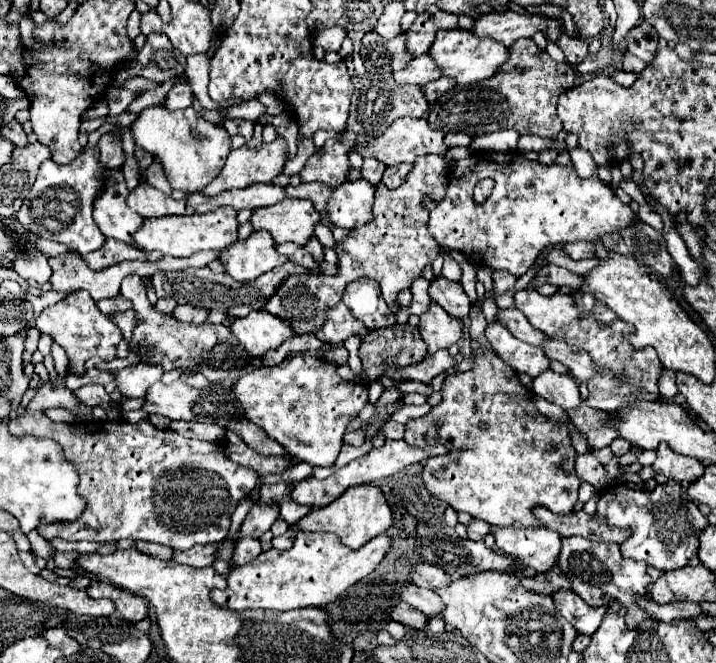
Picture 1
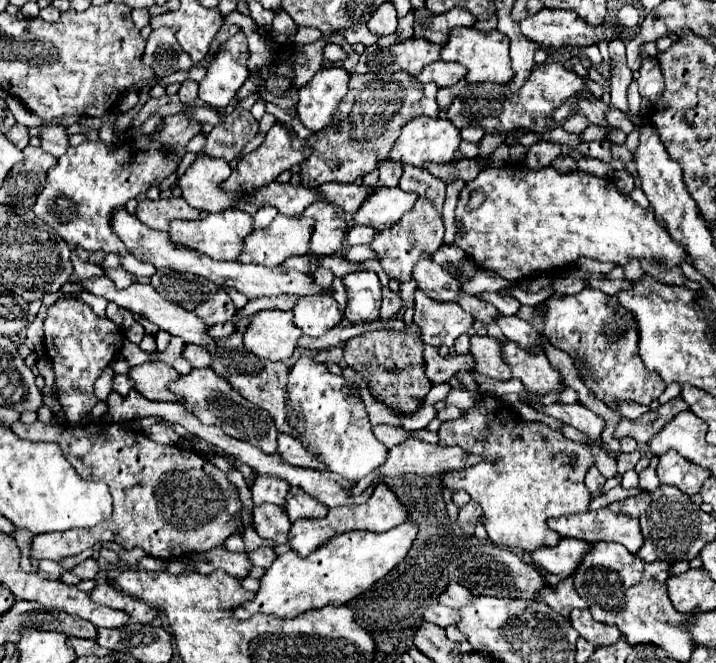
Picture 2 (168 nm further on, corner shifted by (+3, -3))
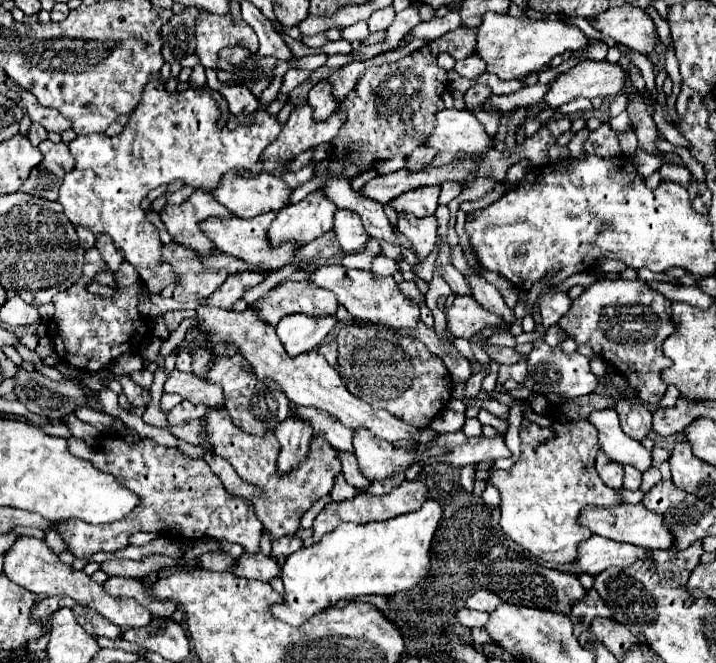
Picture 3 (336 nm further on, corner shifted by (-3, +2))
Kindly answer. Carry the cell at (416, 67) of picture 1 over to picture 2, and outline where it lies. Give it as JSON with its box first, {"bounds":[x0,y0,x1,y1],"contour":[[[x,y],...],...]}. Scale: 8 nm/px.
{"bounds":[416,60,464,86],"contour":[[[442,60],[428,64],[418,76],[416,80],[426,84],[426,82],[436,82],[438,86],[452,86],[458,80],[464,78],[464,68],[460,68],[460,64],[452,62],[452,64],[444,64]]]}

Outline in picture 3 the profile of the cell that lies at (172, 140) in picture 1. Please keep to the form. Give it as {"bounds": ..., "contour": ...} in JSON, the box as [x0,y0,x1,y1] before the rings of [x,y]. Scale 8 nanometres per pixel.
{"bounds":[214,175,292,219],"contour":[[[226,175],[222,187],[214,191],[214,197],[236,217],[248,219],[260,213],[280,211],[288,203],[292,191],[292,187],[274,175],[258,175],[258,179]]]}

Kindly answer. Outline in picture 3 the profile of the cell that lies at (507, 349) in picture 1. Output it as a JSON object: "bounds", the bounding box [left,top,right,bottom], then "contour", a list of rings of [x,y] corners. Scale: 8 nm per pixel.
{"bounds":[522,341,600,399],"contour":[[[536,341],[532,353],[528,355],[528,375],[522,381],[526,389],[532,389],[536,393],[556,393],[566,399],[590,395],[596,391],[600,379],[592,373],[590,369],[590,359],[580,355],[578,351],[574,353],[564,353],[560,347],[550,347],[544,341]]]}

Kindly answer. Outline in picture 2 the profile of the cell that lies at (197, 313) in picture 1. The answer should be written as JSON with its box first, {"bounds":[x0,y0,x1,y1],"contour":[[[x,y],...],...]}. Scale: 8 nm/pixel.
{"bounds":[194,290,236,326],"contour":[[[218,290],[212,300],[198,304],[194,312],[196,312],[196,316],[200,316],[200,320],[204,320],[208,326],[212,326],[212,324],[228,322],[234,316],[236,308],[234,308],[232,300],[228,298],[228,294],[224,290]]]}

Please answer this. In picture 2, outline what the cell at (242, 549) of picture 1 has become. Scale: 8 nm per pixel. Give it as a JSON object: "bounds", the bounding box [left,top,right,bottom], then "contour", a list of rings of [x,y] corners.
{"bounds":[246,548,276,568],"contour":[[[256,548],[252,552],[246,552],[248,554],[248,560],[254,564],[254,566],[260,566],[260,568],[268,568],[268,564],[272,564],[272,560],[276,558],[276,554],[272,552],[272,548]]]}

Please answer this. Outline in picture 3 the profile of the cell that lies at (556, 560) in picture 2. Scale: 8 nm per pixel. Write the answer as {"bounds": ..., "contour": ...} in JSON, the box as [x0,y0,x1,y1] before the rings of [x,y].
{"bounds":[578,535,650,575],"contour":[[[592,535],[582,547],[578,549],[578,565],[582,571],[590,575],[598,575],[610,567],[628,569],[638,559],[650,559],[650,553],[636,545],[616,543],[600,535]]]}

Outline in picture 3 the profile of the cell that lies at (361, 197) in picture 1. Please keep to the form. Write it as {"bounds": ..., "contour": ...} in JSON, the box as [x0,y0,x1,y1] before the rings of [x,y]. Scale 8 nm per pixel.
{"bounds":[390,185,440,217],"contour":[[[440,185],[432,187],[418,187],[418,191],[408,191],[406,195],[400,195],[390,203],[398,213],[404,209],[416,217],[428,217],[434,215],[438,207],[438,197],[440,197]]]}

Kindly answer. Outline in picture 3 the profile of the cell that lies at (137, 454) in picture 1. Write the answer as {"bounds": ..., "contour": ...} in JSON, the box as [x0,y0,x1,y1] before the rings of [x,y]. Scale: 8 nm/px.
{"bounds":[60,437,262,559],"contour":[[[70,437],[70,451],[100,467],[100,471],[112,473],[122,481],[124,487],[134,491],[142,503],[124,519],[106,525],[94,525],[70,519],[60,521],[66,531],[62,531],[62,539],[68,543],[68,549],[76,555],[76,559],[90,557],[98,551],[116,551],[128,545],[128,537],[136,531],[172,531],[184,539],[226,539],[230,543],[238,543],[244,547],[248,555],[256,555],[260,551],[262,523],[254,513],[254,507],[246,499],[232,497],[222,481],[212,473],[204,459],[190,459],[178,449],[162,447],[152,439],[142,439],[136,445],[126,443],[120,437],[110,437],[102,441],[102,447],[90,447],[84,439]]]}

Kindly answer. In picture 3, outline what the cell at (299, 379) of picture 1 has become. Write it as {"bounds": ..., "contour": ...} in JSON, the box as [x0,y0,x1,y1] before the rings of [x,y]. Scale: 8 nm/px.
{"bounds":[354,431,420,481],"contour":[[[354,431],[354,455],[362,475],[372,481],[382,481],[396,473],[404,473],[410,465],[420,461],[420,453],[416,449],[396,449],[392,443],[386,443],[368,431]]]}

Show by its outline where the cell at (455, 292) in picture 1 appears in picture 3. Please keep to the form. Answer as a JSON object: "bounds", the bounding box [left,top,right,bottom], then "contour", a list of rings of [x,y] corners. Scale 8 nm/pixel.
{"bounds":[398,213,438,261],"contour":[[[412,213],[398,215],[398,231],[412,241],[420,261],[424,261],[434,249],[436,237],[438,237],[436,229],[438,229],[436,219],[418,219]]]}

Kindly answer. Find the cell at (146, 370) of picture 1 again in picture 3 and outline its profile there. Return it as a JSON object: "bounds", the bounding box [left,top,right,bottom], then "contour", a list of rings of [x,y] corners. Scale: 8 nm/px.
{"bounds":[164,369,224,407],"contour":[[[174,369],[164,385],[166,393],[178,393],[182,395],[186,401],[198,405],[204,403],[208,407],[218,407],[224,405],[224,397],[222,397],[222,387],[216,383],[208,383],[206,379],[200,379],[192,373],[182,373],[178,369]]]}

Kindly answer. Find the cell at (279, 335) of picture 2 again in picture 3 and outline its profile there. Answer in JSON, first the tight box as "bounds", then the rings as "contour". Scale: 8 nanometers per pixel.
{"bounds":[276,315,338,357],"contour":[[[288,315],[284,317],[276,333],[290,357],[314,351],[320,347],[324,337],[334,329],[338,323],[336,315],[326,317],[310,317],[310,315]]]}

